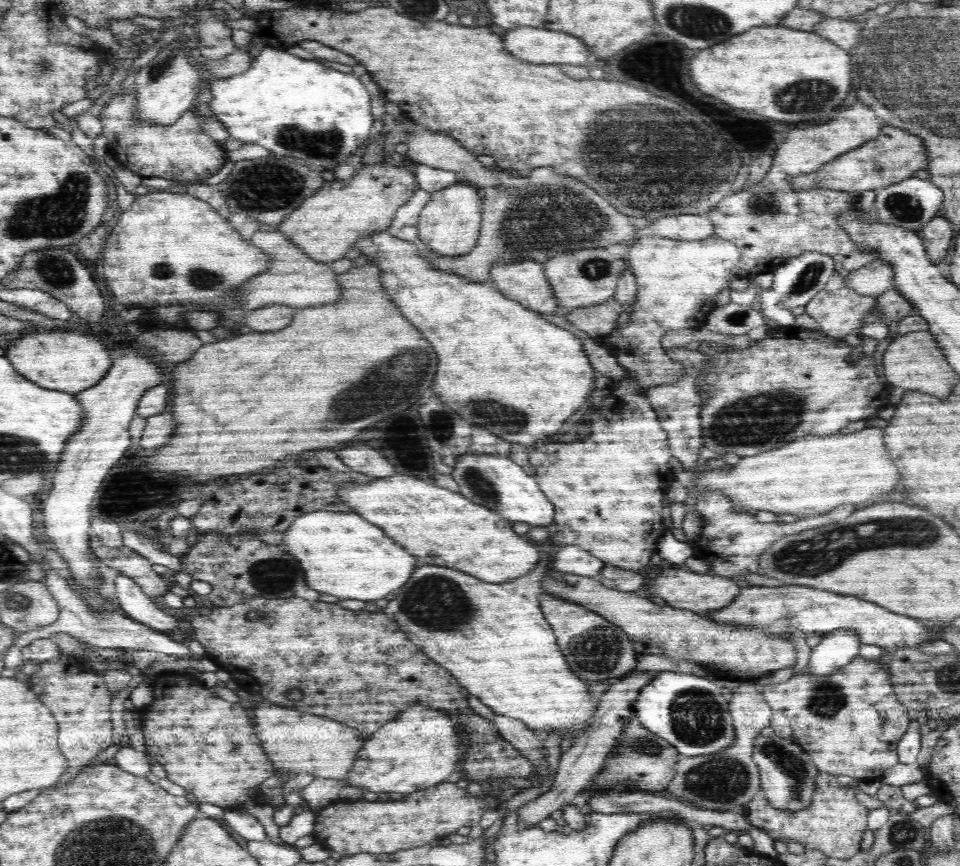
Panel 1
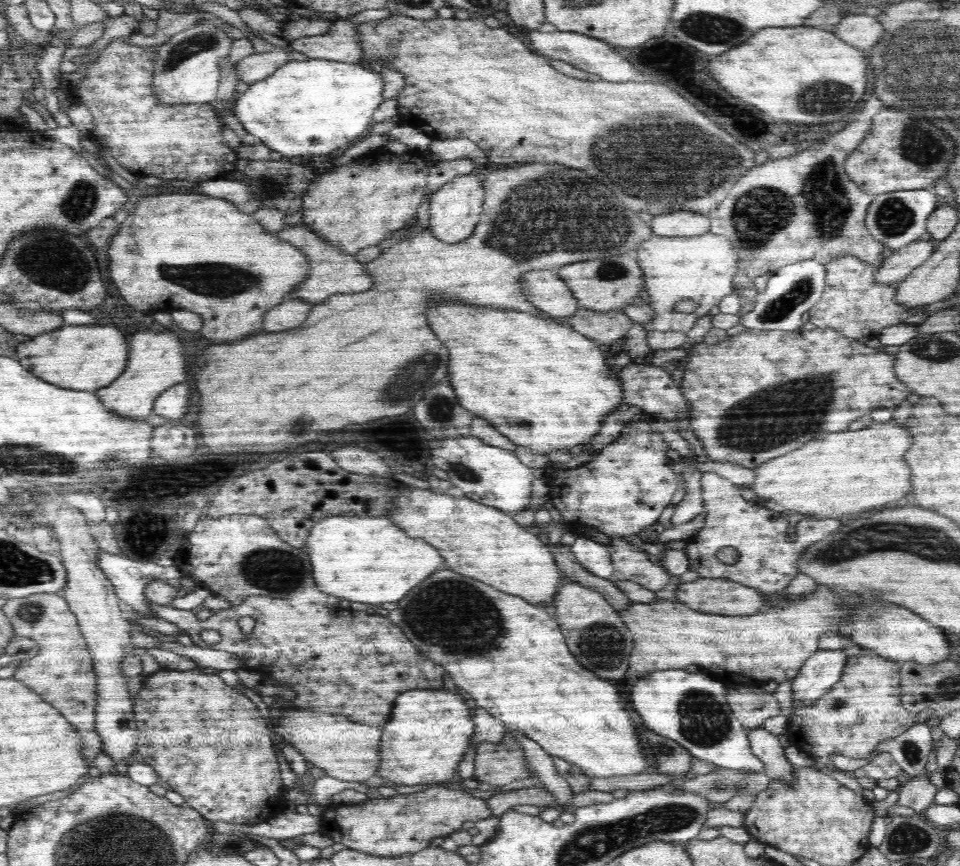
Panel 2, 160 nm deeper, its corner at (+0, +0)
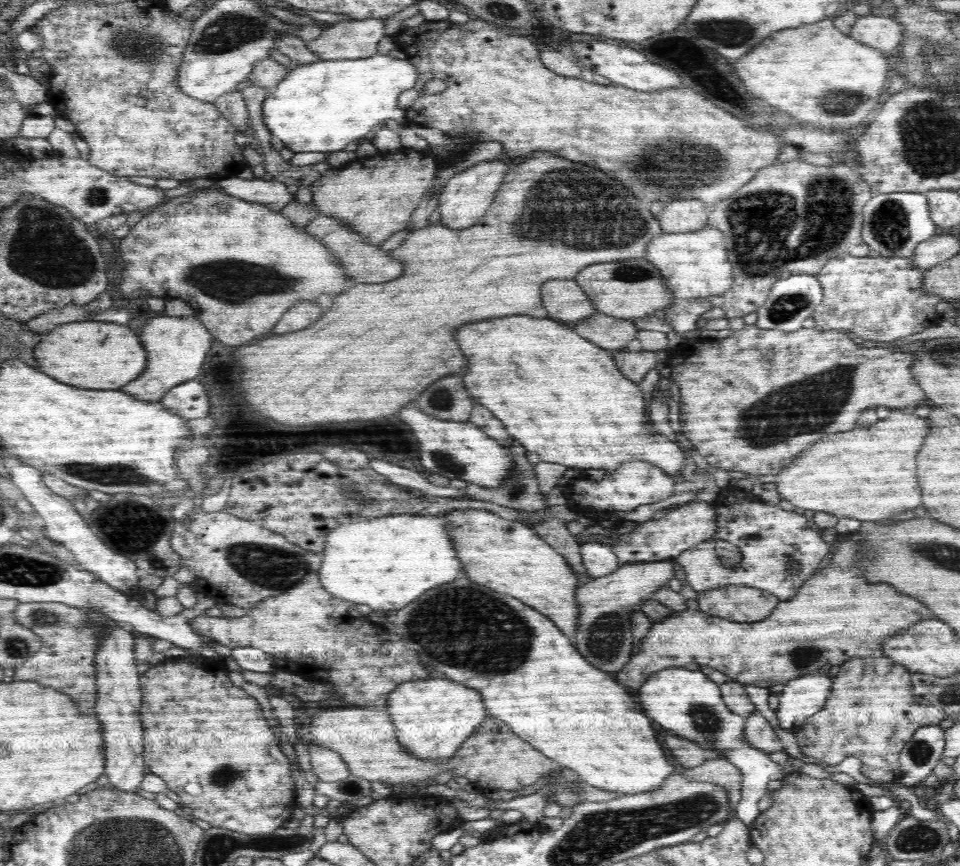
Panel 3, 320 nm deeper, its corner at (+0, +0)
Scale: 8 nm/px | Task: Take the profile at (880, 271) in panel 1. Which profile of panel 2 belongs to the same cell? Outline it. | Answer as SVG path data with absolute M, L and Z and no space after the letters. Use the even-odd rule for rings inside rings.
M927 237L894 251L880 264L880 268L874 276L876 283L898 284L914 269L922 266L936 248L937 242Z

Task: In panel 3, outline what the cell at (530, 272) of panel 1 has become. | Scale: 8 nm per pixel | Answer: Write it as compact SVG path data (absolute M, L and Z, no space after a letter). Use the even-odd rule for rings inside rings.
M548 280L542 286L542 302L550 319L562 320L564 324L588 319L597 311L574 280Z

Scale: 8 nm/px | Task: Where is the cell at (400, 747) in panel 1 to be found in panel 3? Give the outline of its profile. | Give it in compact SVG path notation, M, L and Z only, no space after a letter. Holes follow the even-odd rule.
M444 678L411 680L398 685L387 694L387 708L396 726L398 740L418 758L446 760L460 744L484 722L486 706L482 696L462 684Z

